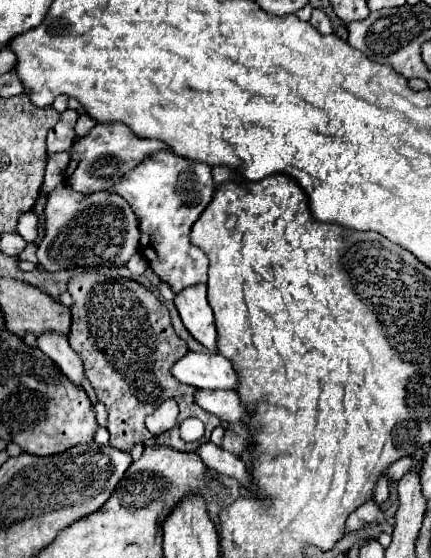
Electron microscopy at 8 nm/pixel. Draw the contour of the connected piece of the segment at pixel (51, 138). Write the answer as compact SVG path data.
M67 109L61 113L59 123L49 131L47 135L47 154L61 153L67 151L75 141L75 121L77 111Z

